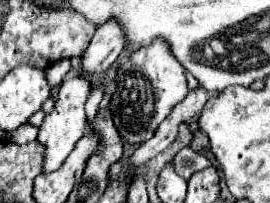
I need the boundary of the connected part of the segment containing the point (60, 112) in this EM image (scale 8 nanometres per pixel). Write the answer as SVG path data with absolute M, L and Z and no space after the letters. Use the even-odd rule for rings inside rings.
M74 76L74 78L68 78L60 84L56 106L54 106L52 114L46 114L46 118L40 126L40 134L38 134L38 142L42 142L46 146L44 172L56 170L62 164L62 160L66 160L68 154L74 150L76 142L86 134L88 122L86 122L84 106L86 106L86 100L88 100L90 92L92 92L92 82L84 76Z

